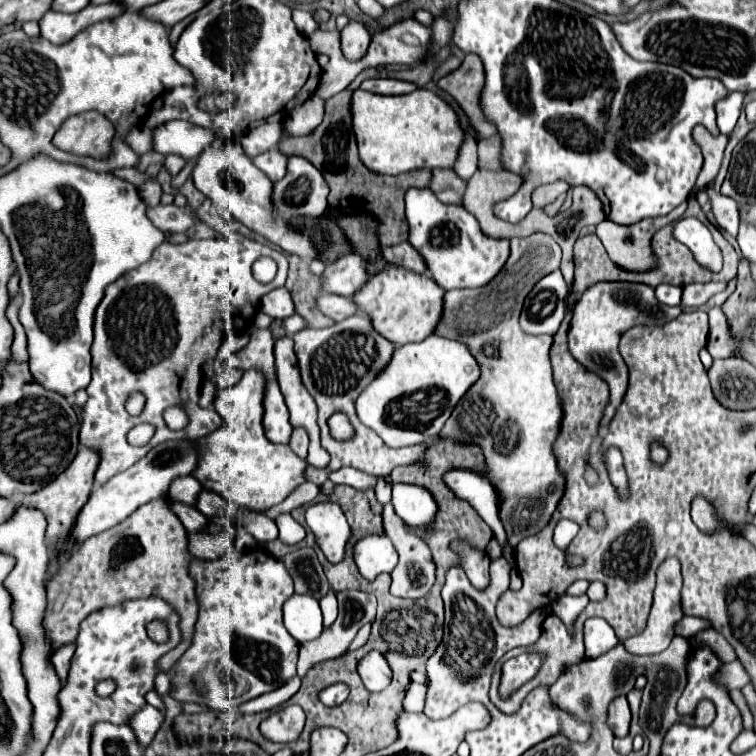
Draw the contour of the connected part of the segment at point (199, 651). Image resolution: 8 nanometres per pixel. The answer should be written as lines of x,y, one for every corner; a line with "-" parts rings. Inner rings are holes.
233,546
223,558
193,562
199,620
189,650
177,666
173,698
205,704
213,710
237,712
237,706
277,690
297,676
299,642
283,626
283,604
293,594
285,566
261,548
243,552

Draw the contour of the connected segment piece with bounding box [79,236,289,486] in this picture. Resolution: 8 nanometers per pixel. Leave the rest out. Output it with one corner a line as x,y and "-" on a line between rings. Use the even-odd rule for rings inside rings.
241,236
241,242
235,238
235,250
230,250
226,243
223,238
189,240
185,244
171,244
165,240
153,252
149,262
123,274
105,290
95,312
95,340
91,346
93,378
87,386
89,400
81,412
83,420
79,432
81,444
99,454
95,486
101,486
111,476
133,466
157,446
157,442
185,436
201,438
223,424
213,406
201,408
195,402
191,402
191,424
183,430
167,428
163,412
173,404
189,404
189,398
181,388
179,372
185,370
183,366
191,364
191,346
205,334
207,326
222,321
225,332
231,329
238,333
245,331
259,312
261,298
267,292
285,286
289,268
287,258
281,252
245,236
-
259,256
271,256
279,266
275,280
269,284
257,282
251,274
251,264
-
228,319
232,319
231,325
227,324
-
133,392
141,392
147,398
139,416
131,416
125,410
125,402
-
143,422
153,424
155,434
147,446
131,446
127,434

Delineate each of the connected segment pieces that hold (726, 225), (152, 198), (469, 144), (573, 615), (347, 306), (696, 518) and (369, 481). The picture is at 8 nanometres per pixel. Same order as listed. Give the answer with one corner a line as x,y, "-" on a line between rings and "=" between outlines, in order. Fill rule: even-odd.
709,190
709,198
711,198
711,206
713,206
719,228
727,230
729,234
735,236
735,230
737,230
737,202
733,198
717,194
715,190
=
151,178
147,184
143,184
139,188
139,194
143,198
143,202
149,206
149,208
155,208
161,204
161,186
155,178
=
471,136
465,140
461,154
457,158
457,166
453,168
461,178
471,178
477,170
477,140
=
565,594
565,596
561,596
561,598
557,598
553,602
551,610
553,610
555,616
561,618
561,622
567,626
569,634
573,634
575,620
585,610
587,604
589,604
589,598
585,594
583,596
569,596
569,594
=
323,294
317,304
319,304
319,310
325,316
333,318
335,322
341,322
341,320
355,316
359,312
353,298
345,298
345,296
337,296
337,294
=
697,496
691,504
691,518
703,532
713,532
723,526
723,522
719,522
719,518
715,516
715,510
701,496
=
341,468
341,470
337,470
337,472
331,474
331,482
335,482
335,484
347,484
347,486
357,488
357,490
375,490
377,478
369,476
365,472
353,470
353,468

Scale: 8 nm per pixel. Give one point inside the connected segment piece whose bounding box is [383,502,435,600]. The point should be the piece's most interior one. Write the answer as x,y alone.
415,574

